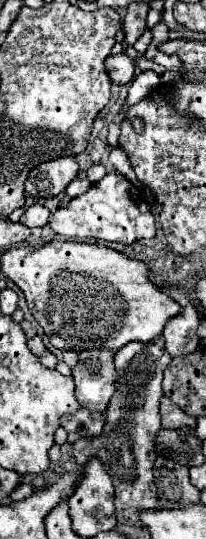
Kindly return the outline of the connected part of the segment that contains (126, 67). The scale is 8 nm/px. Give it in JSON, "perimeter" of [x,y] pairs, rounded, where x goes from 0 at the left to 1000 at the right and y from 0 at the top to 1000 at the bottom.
{"perimeter":[[[568,100],[568,104],[529,104],[510,111],[510,126],[529,134],[539,152],[568,156],[617,156],[646,148],[655,137],[655,119],[636,115],[636,108],[617,100]]]}

